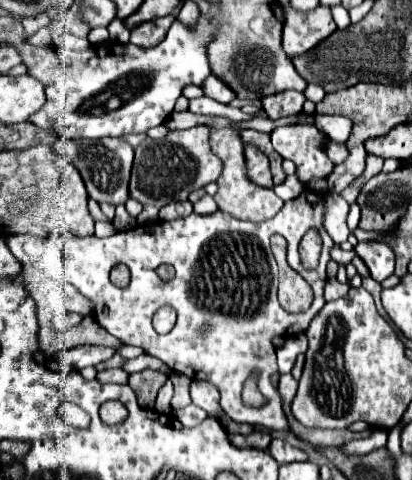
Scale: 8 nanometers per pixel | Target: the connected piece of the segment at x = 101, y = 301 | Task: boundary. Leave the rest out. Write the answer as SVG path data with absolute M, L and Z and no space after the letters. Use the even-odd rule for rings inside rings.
M287 125L271 133L273 149L295 163L297 179L303 185L301 195L287 201L273 219L261 223L239 221L217 209L211 215L191 213L173 221L143 223L105 239L95 235L71 237L65 245L63 261L67 281L95 303L93 319L125 345L137 345L145 353L161 359L171 371L187 375L189 379L213 383L221 393L223 411L237 423L261 425L281 433L291 431L283 413L281 395L271 383L271 377L279 373L271 341L277 335L289 337L303 333L325 305L325 267L331 261L329 253L335 243L323 227L325 197L309 189L309 183L313 179L327 179L335 167L325 155L327 141L329 137L315 125ZM311 227L319 231L323 251L319 267L307 271L301 267L297 247ZM273 233L287 239L287 263L305 277L315 293L311 307L303 313L289 313L277 301L277 263L269 247L269 237ZM119 263L127 265L131 271L131 283L123 289L109 285L109 271ZM163 263L175 267L175 277L169 281L161 281L157 275L157 267ZM165 303L177 311L177 323L167 335L159 335L151 325L151 317L157 307ZM203 327L207 327L205 335L199 333ZM255 369L259 371L259 391L267 397L267 405L263 407L247 407L241 401L243 383Z

